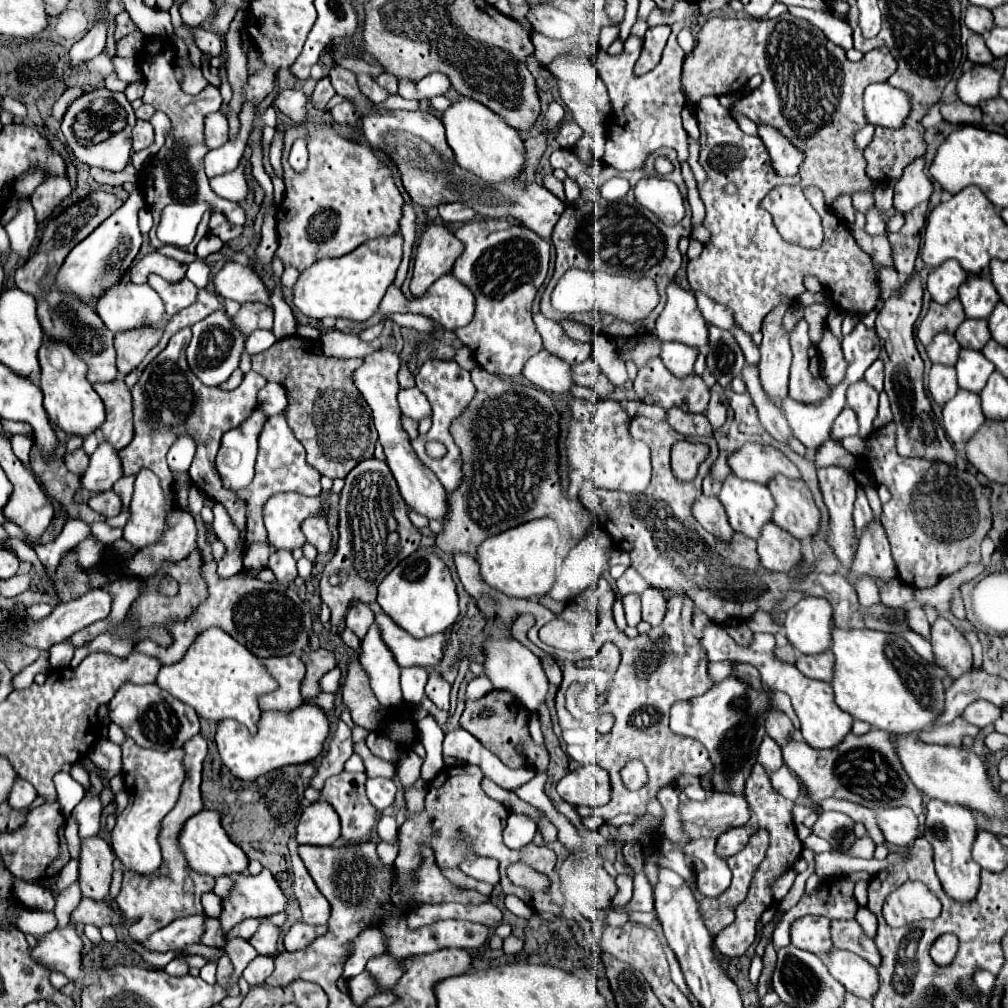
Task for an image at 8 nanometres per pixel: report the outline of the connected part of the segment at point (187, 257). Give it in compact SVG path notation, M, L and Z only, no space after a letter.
M165 245L158 249L157 251L169 258L173 258L184 264L190 264L192 261L194 261L194 256L191 255L191 253L188 253L182 249L179 249L171 245Z

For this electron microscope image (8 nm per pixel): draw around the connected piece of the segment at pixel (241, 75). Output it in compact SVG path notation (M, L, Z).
M238 11L234 21L230 23L230 29L226 33L226 73L228 73L228 83L232 87L232 101L230 101L230 111L228 111L228 123L230 123L230 139L238 133L240 121L238 113L244 103L244 85L248 81L246 73L246 53L242 51L242 41L240 41L240 27L244 27L246 13Z

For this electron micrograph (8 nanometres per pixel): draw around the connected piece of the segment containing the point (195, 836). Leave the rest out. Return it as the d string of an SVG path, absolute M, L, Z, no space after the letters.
M202 809L200 813L192 815L182 825L182 831L178 835L178 847L186 855L186 861L194 871L206 873L206 875L212 875L212 877L242 873L248 867L246 853L230 841L230 837L226 835L226 831L220 825L220 815L216 811L210 811L210 809Z

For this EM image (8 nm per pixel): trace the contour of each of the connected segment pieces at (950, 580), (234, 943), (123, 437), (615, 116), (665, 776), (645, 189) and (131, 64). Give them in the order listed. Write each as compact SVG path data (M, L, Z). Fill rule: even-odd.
M968 565L964 567L962 571L954 573L954 575L948 575L944 581L940 581L938 585L934 587L928 587L928 589L914 589L914 599L920 607L932 607L932 609L940 609L942 605L948 605L952 593L954 593L954 587L960 589L962 583L974 579L976 575L980 575L984 571L984 565Z
M228 939L226 941L228 945L226 945L226 951L228 951L228 955L232 955L232 965L234 965L234 983L238 981L238 977L242 975L242 971L246 969L246 965L258 955L256 953L256 949L248 943L248 941L244 941L244 939Z
M122 379L114 383L96 383L96 393L106 405L106 421L100 425L104 441L116 451L124 449L132 441L132 397Z
M678 23L672 25L672 35L664 47L660 63L642 77L636 77L632 73L634 63L639 57L639 42L643 40L634 35L628 37L624 43L624 51L620 55L608 55L606 51L598 51L598 55L594 57L594 65L600 71L612 101L604 161L616 167L618 171L638 169L640 161L644 161L650 153L654 153L660 147L674 147L680 163L689 157L688 135L682 127L682 117L680 117L686 105L684 85L682 85L682 65L686 53L676 41L676 35L684 27L690 25L678 25Z
M604 577L598 581L594 595L598 597L598 609L600 609L596 639L612 641L614 645L618 645L622 655L618 671L614 675L608 675L606 713L614 715L616 723L612 731L606 733L606 763L598 763L610 773L612 793L610 793L610 803L596 809L596 813L602 819L612 819L620 813L632 813L640 817L646 813L648 799L656 797L656 791L666 783L674 781L680 773L692 773L698 777L710 773L710 759L702 743L684 735L676 735L668 727L670 707L676 701L688 701L692 697L706 693L712 687L706 675L708 659L700 647L700 641L692 635L690 621L694 603L690 597L686 595L670 597L666 617L662 619L662 623L652 627L646 635L630 639L616 629L612 617L614 591ZM632 759L642 761L648 769L648 783L638 791L626 789L618 773Z
M645 177L634 187L638 203L650 207L666 225L676 225L684 217L682 194L677 185L659 177Z
M114 57L114 65L116 65L116 75L124 81L124 83L136 83L142 79L142 73L138 69L136 59L122 59L122 57Z

